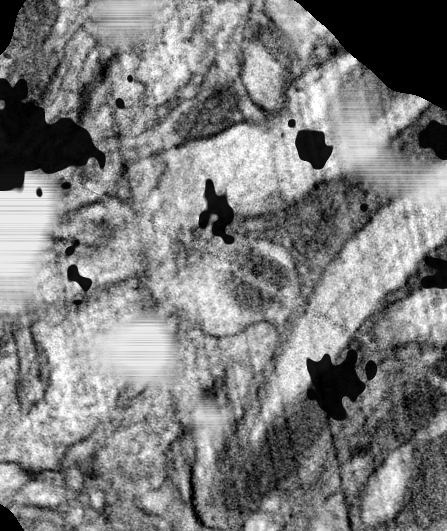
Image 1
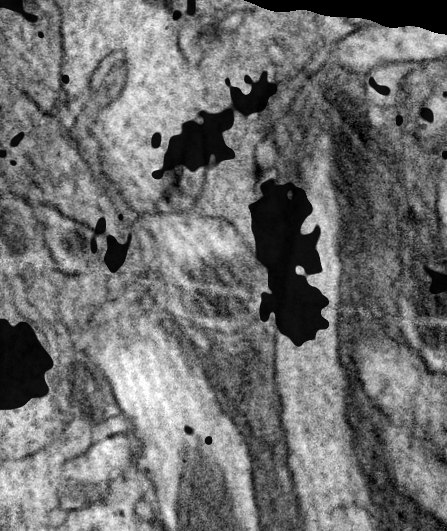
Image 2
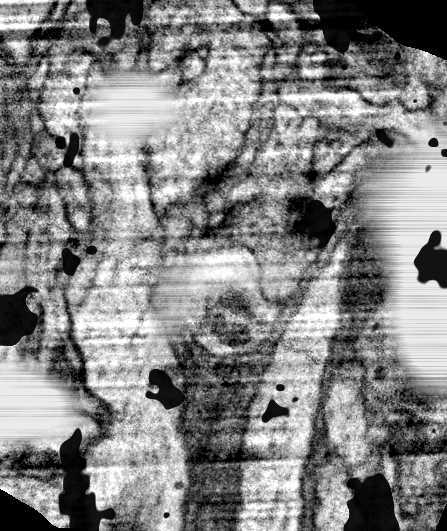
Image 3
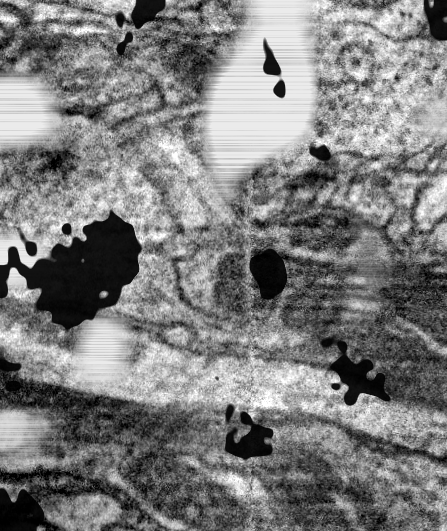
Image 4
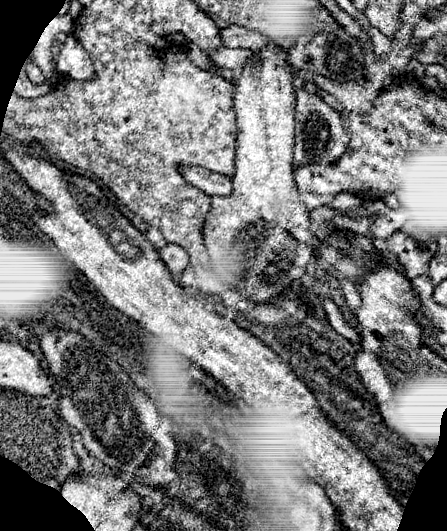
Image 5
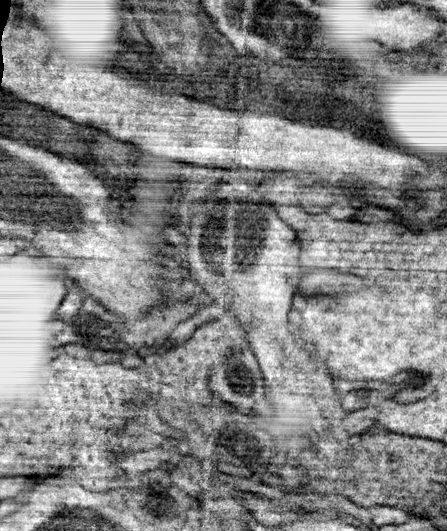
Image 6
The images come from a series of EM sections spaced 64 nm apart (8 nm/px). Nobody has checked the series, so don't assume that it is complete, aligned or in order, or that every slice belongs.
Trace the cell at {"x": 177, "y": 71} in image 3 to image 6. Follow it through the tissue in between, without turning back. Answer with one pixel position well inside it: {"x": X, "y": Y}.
{"x": 358, "y": 420}

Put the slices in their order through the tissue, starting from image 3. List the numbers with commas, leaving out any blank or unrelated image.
3, 1, 2, 6, 5, 4

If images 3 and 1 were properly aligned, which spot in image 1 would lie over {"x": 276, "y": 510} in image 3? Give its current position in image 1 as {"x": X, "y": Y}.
{"x": 445, "y": 210}

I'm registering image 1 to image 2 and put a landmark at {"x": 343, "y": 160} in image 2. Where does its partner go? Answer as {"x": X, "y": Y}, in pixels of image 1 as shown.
{"x": 269, "y": 455}

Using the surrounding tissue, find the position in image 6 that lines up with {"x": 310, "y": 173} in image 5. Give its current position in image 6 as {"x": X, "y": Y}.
{"x": 226, "y": 337}

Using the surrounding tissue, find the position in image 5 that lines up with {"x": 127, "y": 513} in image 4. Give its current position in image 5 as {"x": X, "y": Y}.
{"x": 40, "y": 383}

